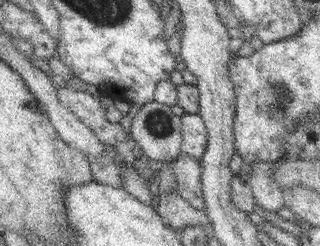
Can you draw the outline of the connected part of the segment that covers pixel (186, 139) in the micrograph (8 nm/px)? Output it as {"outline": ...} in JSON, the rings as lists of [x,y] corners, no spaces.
{"outline":[[[185,113],[181,116],[181,134],[181,153],[201,161],[208,139],[203,117],[199,113]]]}

